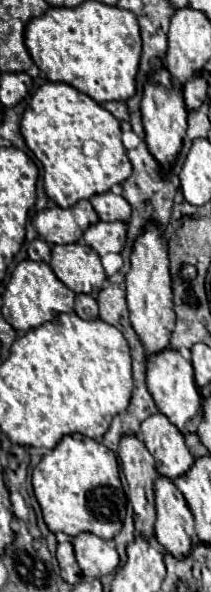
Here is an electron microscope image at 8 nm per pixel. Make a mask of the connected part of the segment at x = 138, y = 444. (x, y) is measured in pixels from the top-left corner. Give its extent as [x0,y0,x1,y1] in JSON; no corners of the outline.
[118,437,160,539]

